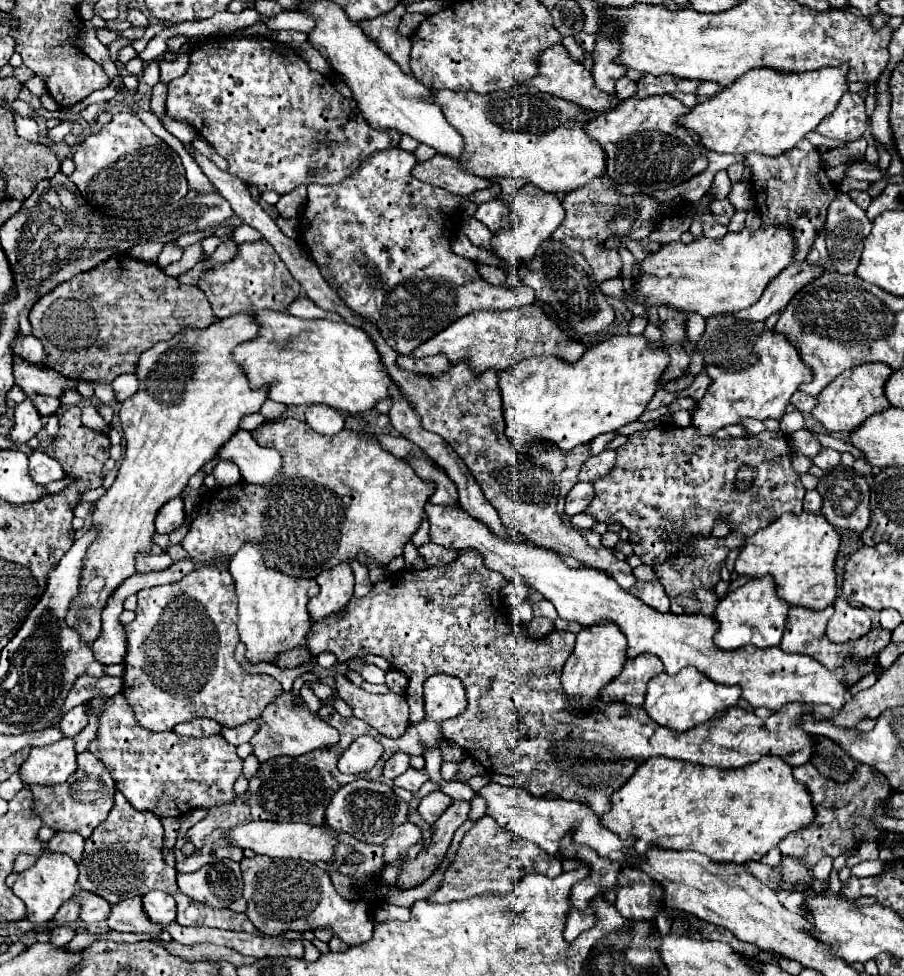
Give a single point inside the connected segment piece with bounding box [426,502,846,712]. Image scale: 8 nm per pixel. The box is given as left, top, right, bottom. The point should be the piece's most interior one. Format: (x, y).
(769, 677)

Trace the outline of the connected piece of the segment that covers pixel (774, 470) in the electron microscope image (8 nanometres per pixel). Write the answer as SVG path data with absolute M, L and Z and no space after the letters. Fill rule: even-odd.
M662 424L650 430L640 430L628 436L626 444L616 450L616 464L608 476L594 482L594 498L584 510L596 518L596 522L614 524L618 522L630 532L628 542L632 550L644 564L656 566L664 564L680 552L682 546L690 544L692 538L712 534L714 522L724 518L730 526L730 532L738 532L742 536L752 536L756 530L766 528L782 514L800 514L802 498L806 494L800 476L790 466L790 446L784 434L764 430L762 434L752 434L744 438L716 438L716 436L696 436L694 428L678 428L674 424ZM740 466L754 468L754 480L746 490L736 488Z

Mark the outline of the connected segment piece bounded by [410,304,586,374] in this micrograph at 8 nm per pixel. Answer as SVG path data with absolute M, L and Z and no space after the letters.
M524 306L516 310L504 310L504 312L472 312L460 320L456 320L452 326L448 326L444 332L438 332L432 336L432 340L426 340L416 348L416 352L410 352L412 358L424 358L434 354L444 354L450 364L468 362L470 370L474 374L482 374L486 370L508 370L514 364L518 364L524 358L530 356L542 356L550 354L564 362L576 362L586 352L584 344L570 340L546 314L542 308Z

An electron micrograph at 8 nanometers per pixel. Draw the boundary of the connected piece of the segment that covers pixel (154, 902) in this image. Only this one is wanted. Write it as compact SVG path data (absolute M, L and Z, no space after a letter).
M148 892L144 898L142 898L142 908L144 912L148 914L148 918L154 922L154 924L160 924L162 926L162 934L160 939L165 942L172 941L170 934L166 932L168 924L172 924L176 920L176 902L172 900L170 894L164 894L164 892Z

